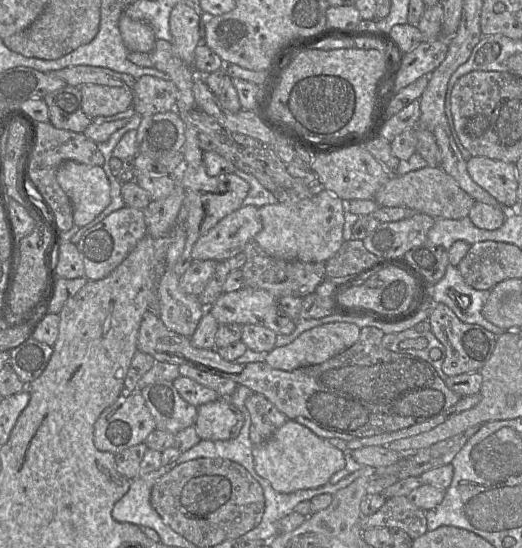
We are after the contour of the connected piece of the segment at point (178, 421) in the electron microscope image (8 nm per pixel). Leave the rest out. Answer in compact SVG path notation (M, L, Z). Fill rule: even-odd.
M157 381L140 390L156 424L156 429L176 435L195 425L197 408L186 402L173 382Z

